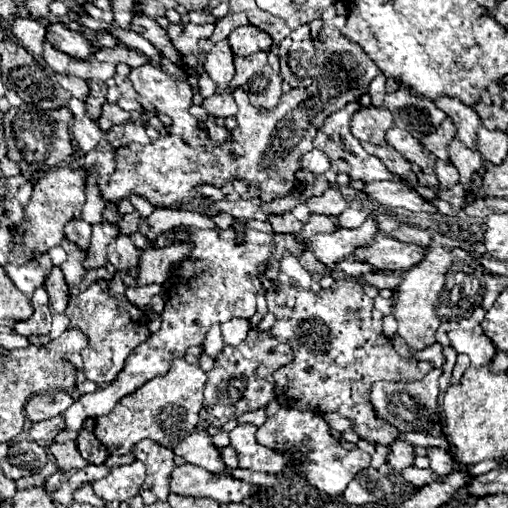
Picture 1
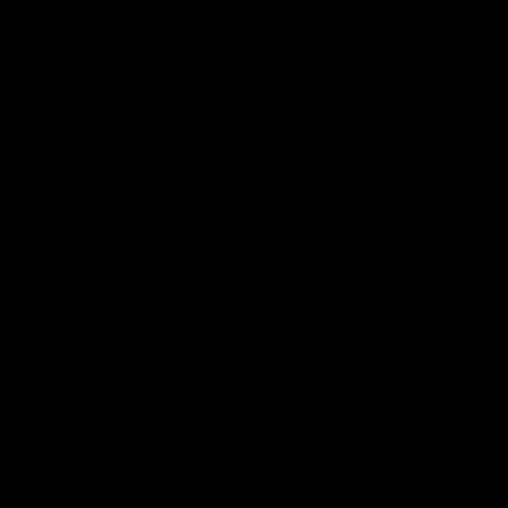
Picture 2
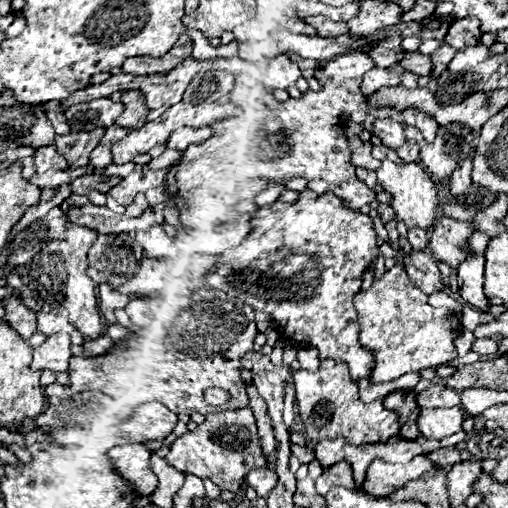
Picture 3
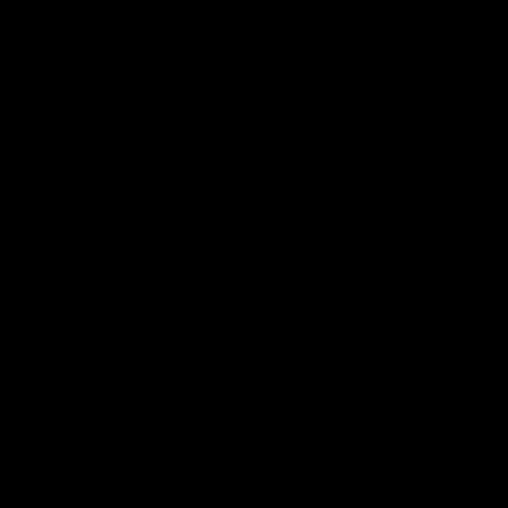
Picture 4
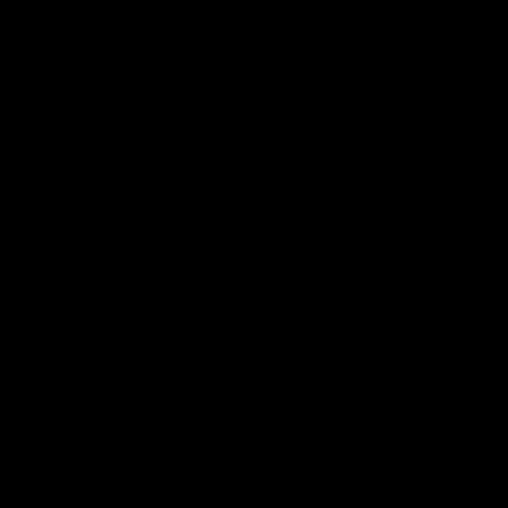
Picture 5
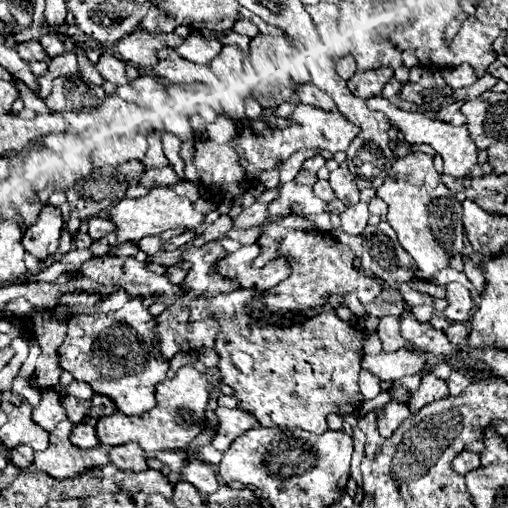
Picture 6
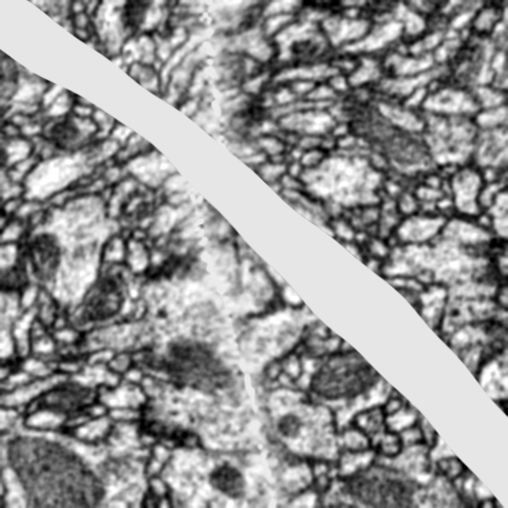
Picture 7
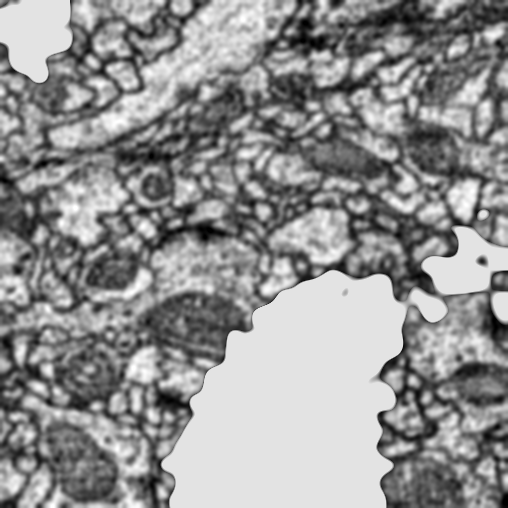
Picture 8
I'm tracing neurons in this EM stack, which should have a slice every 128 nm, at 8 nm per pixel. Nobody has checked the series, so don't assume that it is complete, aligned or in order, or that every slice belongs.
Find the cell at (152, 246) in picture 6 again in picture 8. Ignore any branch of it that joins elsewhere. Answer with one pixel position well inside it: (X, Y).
(364, 268)

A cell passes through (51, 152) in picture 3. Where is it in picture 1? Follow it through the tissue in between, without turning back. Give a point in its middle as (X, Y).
(492, 147)

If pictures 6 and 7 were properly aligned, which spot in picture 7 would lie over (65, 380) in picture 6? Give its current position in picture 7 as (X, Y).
(444, 329)

